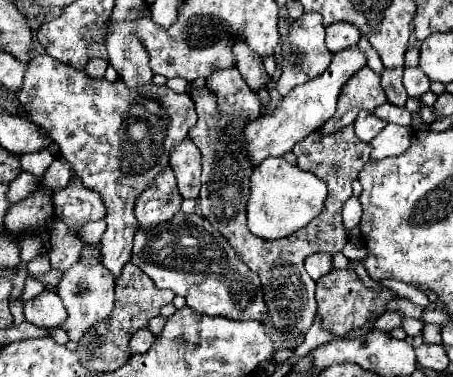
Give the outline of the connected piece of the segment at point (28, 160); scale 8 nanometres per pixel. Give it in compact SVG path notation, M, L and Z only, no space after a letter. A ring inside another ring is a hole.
M45 149L45 151L39 151L39 153L27 153L27 155L23 155L21 157L21 165L23 165L23 171L31 173L35 177L35 183L39 185L41 179L43 179L43 175L45 175L45 171L53 163L53 159L55 159L53 153L49 149Z

